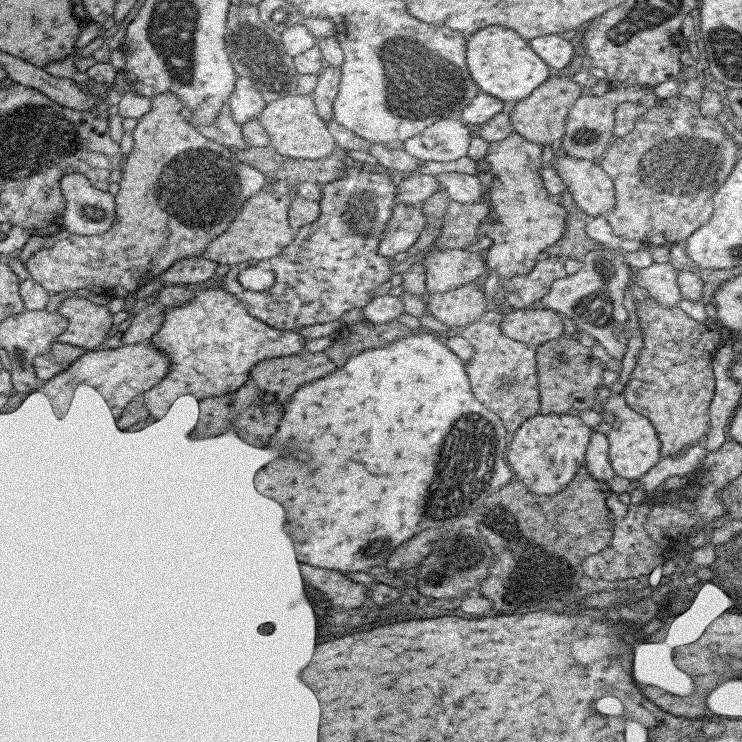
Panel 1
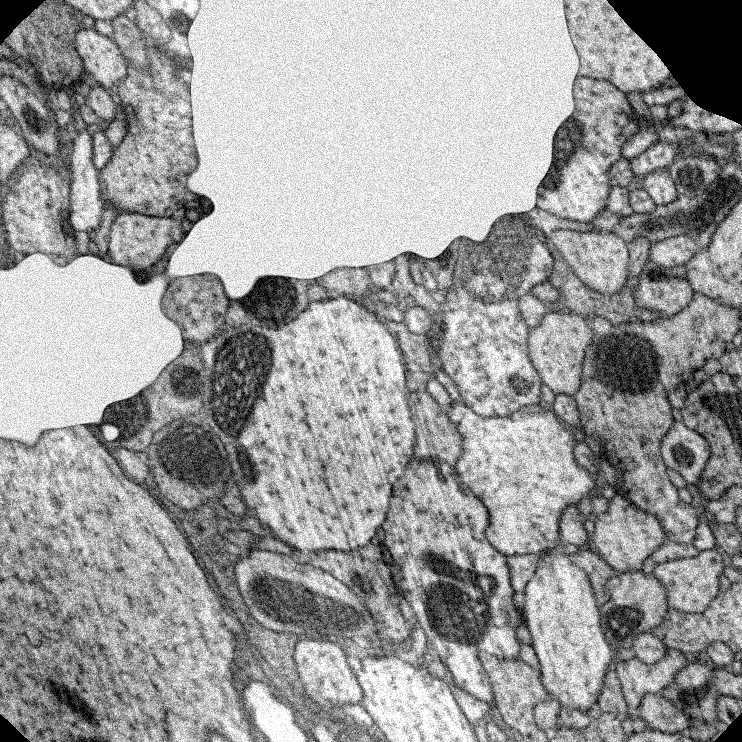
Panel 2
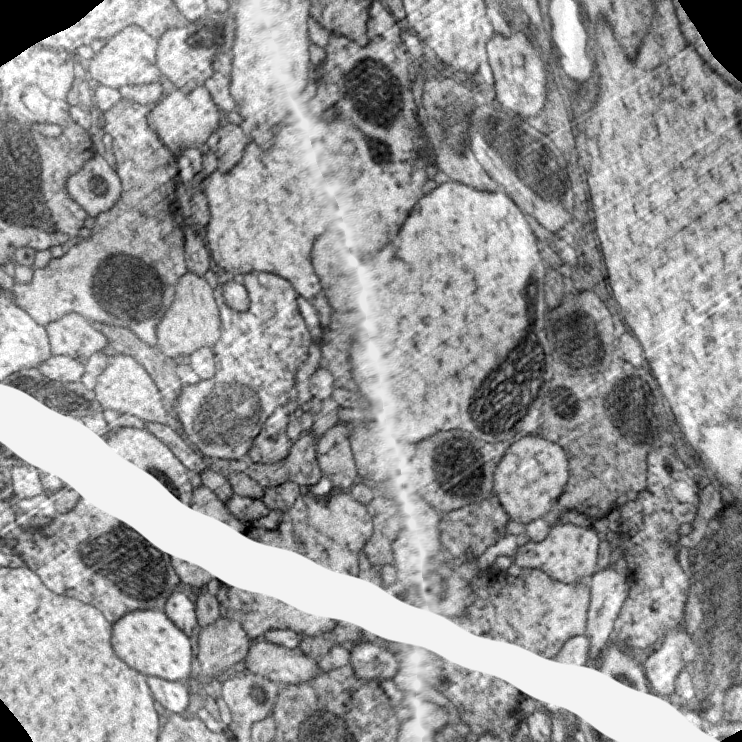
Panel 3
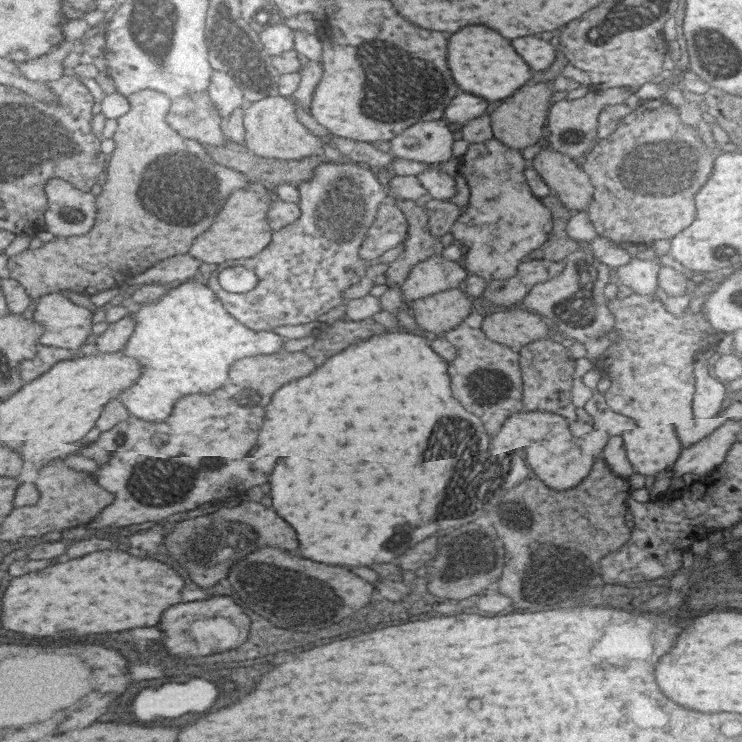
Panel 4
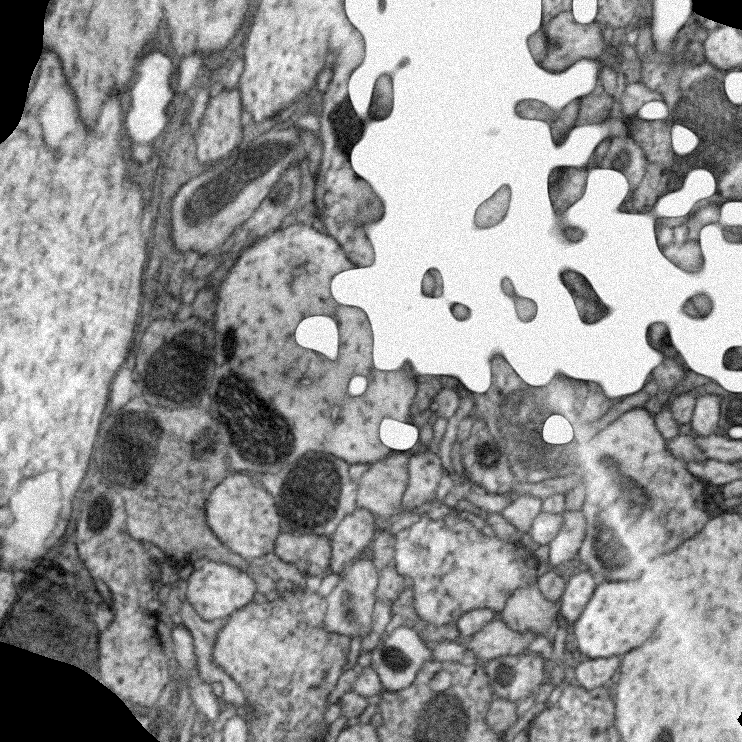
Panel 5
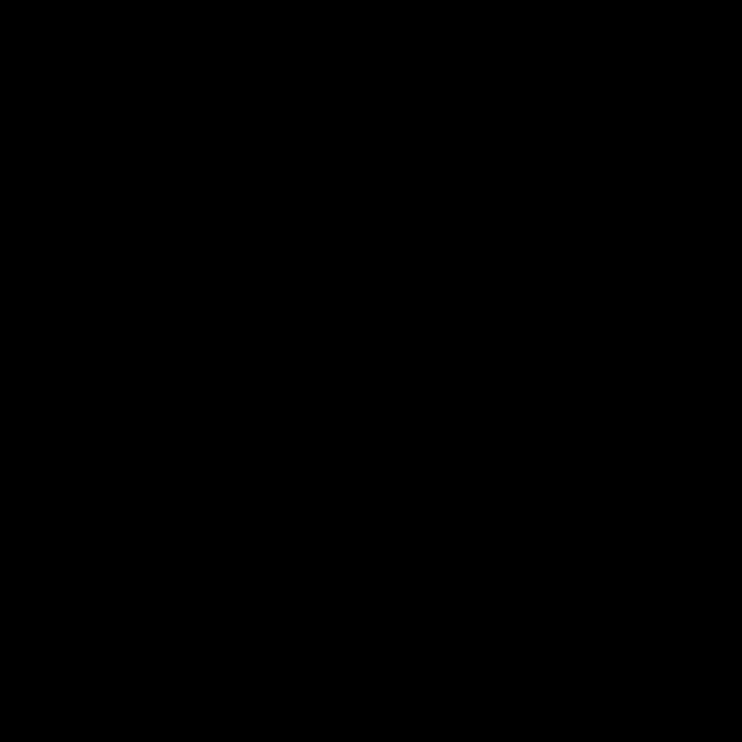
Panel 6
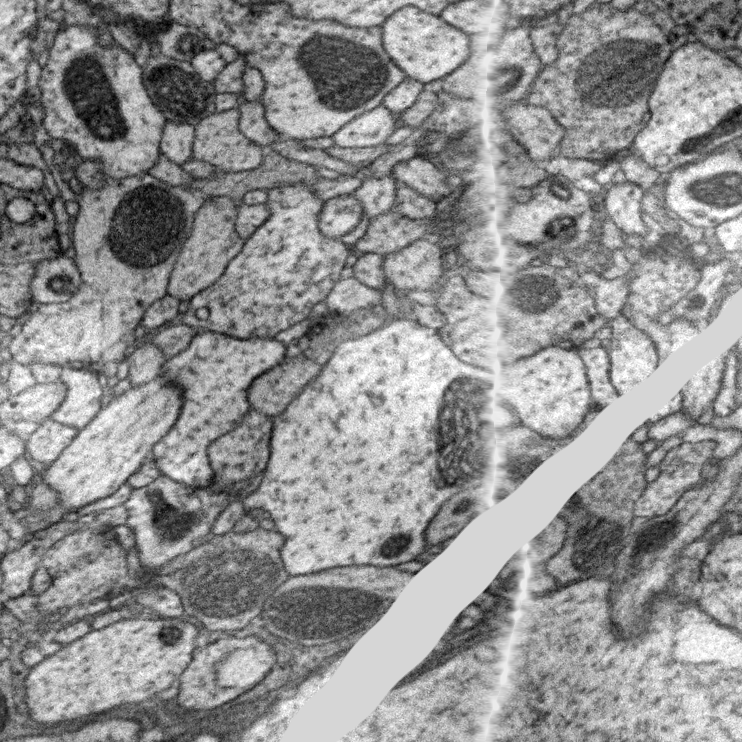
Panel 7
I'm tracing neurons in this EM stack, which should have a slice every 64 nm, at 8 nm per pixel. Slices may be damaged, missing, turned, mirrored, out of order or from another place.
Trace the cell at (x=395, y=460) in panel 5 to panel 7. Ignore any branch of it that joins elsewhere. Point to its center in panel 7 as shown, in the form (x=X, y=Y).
(x=416, y=268)

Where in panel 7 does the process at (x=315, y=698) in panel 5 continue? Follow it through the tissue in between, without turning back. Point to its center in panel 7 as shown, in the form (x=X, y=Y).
(x=661, y=277)

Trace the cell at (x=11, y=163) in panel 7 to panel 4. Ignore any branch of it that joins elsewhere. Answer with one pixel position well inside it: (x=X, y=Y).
(x=1, y=71)

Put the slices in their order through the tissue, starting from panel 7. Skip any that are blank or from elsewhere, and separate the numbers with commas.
7, 1, 4, 3, 2, 5

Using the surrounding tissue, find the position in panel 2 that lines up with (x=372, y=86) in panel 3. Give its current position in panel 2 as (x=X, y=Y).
(x=462, y=617)

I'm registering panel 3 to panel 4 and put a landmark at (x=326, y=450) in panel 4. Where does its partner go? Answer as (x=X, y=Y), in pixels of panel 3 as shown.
(x=441, y=288)

